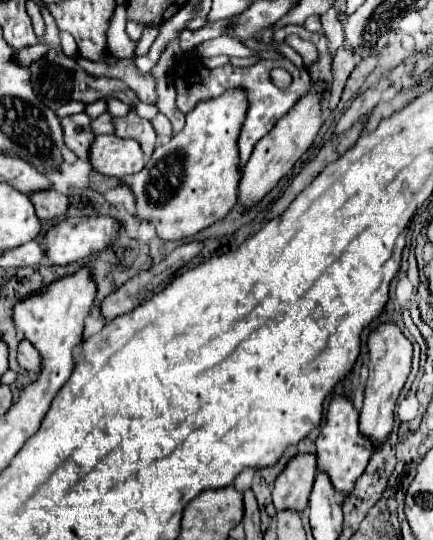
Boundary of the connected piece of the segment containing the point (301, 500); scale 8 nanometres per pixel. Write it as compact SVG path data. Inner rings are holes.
M315 454L295 456L279 474L273 486L273 504L277 510L303 512L309 502L317 474Z

